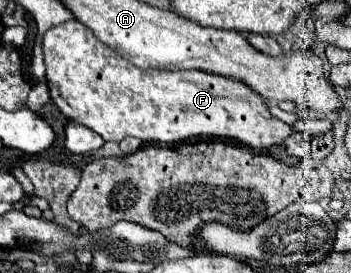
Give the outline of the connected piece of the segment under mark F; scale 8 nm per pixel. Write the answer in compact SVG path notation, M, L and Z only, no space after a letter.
M66 21L48 29L42 49L52 101L68 119L96 131L104 141L122 141L128 135L154 143L178 143L188 137L224 137L236 139L254 151L266 151L290 135L290 125L274 119L264 99L252 93L244 83L202 71L166 73L158 69L140 69L96 39L94 33L78 21Z

